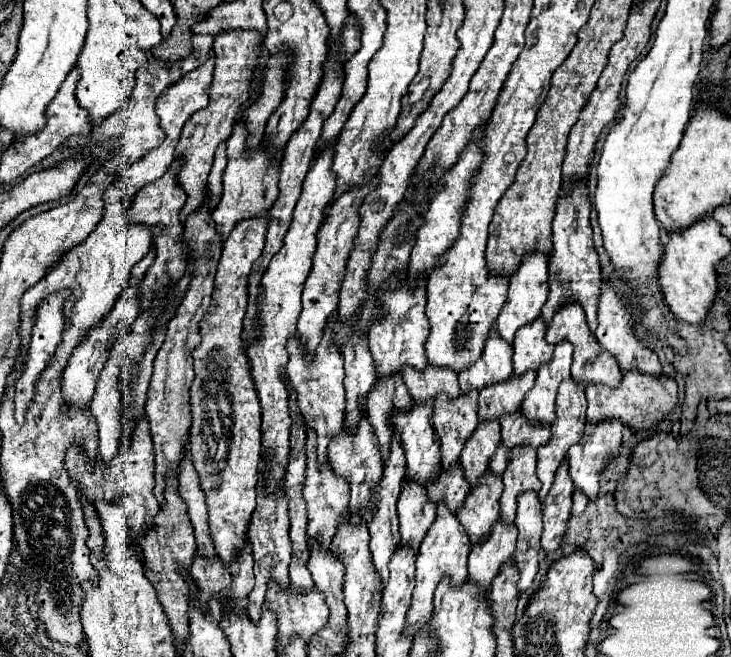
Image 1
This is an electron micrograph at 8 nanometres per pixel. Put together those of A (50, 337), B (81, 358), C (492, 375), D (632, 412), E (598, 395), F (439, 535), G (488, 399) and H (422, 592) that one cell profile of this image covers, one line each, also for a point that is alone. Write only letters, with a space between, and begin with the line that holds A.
A
B
C
D E
F H
G

